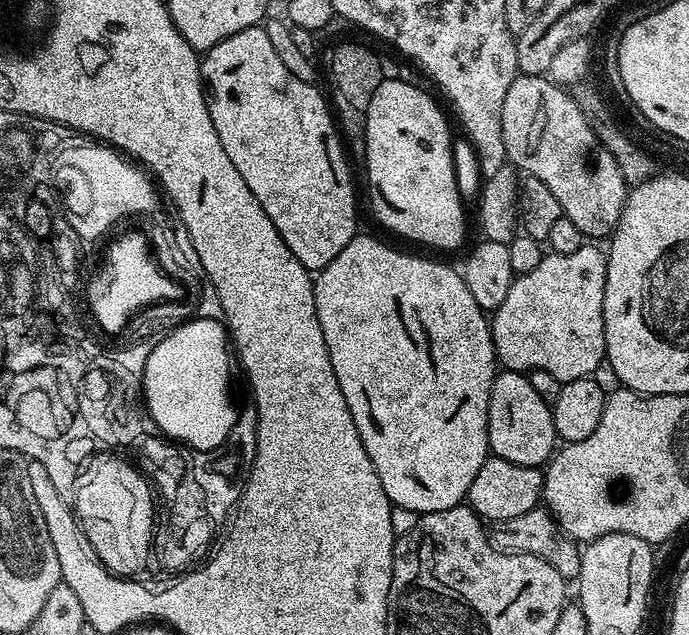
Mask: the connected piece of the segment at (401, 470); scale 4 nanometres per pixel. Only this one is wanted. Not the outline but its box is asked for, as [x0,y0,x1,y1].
[312,234,498,514]

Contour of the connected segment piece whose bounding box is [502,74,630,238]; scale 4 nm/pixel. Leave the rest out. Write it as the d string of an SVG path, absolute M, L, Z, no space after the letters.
M523 74L517 75L514 82L510 82L510 90L506 90L506 98L502 101L502 142L506 142L506 160L513 168L521 173L527 174L531 179L542 182L542 186L546 186L546 190L550 190L550 194L554 194L554 198L558 198L558 206L561 213L570 218L570 222L574 222L574 226L578 226L578 230L582 230L582 234L586 238L596 238L592 236L611 237L616 231L616 223L620 221L620 215L624 209L625 202L628 201L628 193L630 185L624 180L622 170L618 166L618 162L614 162L614 158L610 154L610 150L606 150L600 142L600 137L592 128L592 121L584 115L584 109L581 101L576 101L571 96L571 91L565 90L561 85L553 84L547 75L543 76L526 76Z

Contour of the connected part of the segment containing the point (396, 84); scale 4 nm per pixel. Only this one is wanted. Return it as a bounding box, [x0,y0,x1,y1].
[364,80,464,248]

